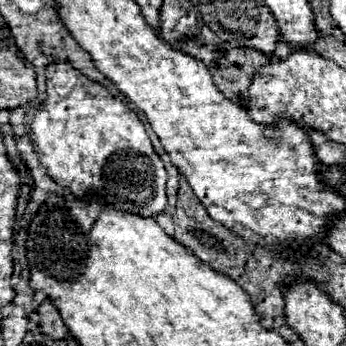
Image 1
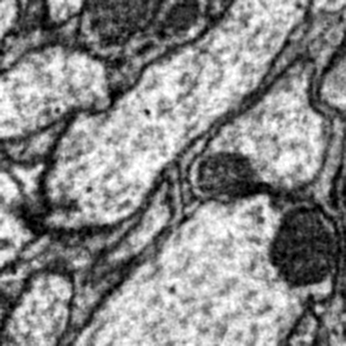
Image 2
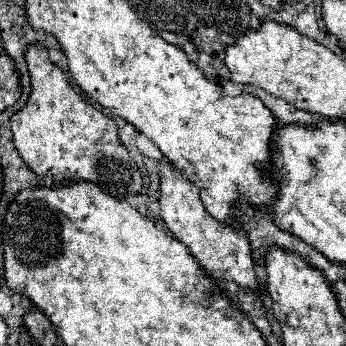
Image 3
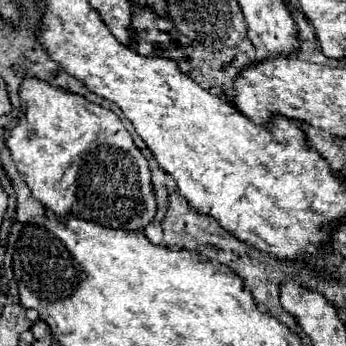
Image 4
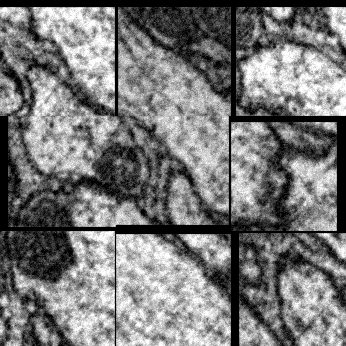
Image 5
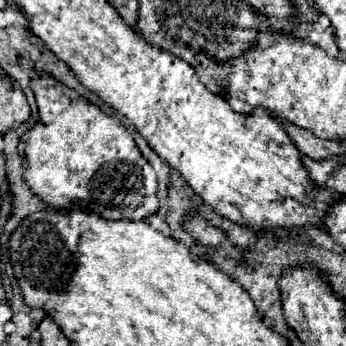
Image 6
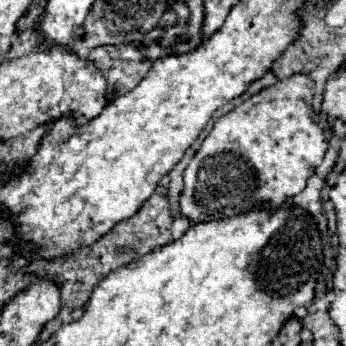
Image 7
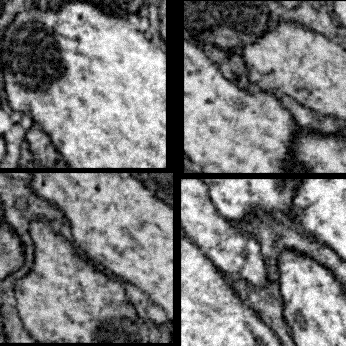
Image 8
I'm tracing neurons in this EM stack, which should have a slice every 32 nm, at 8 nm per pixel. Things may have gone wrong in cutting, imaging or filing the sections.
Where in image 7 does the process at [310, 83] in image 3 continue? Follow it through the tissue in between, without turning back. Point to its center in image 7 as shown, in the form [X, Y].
[0, 100]

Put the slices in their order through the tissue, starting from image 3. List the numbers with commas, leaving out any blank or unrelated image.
3, 8, 5, 2, 6, 1, 7, 4

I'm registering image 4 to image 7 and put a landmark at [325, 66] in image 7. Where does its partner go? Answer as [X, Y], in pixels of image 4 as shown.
[4, 67]

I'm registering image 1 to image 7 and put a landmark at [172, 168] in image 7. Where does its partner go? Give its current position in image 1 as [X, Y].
[178, 172]

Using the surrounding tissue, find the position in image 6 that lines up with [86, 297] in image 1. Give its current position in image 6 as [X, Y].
[87, 309]

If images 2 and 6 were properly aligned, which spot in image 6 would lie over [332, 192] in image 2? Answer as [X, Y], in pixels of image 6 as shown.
[9, 202]

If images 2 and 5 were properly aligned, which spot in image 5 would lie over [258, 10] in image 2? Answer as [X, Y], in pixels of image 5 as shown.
[89, 19]

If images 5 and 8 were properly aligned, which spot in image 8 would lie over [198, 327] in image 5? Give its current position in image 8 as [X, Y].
[209, 325]

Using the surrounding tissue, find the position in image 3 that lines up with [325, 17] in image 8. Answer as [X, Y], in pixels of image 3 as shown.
[312, 23]

